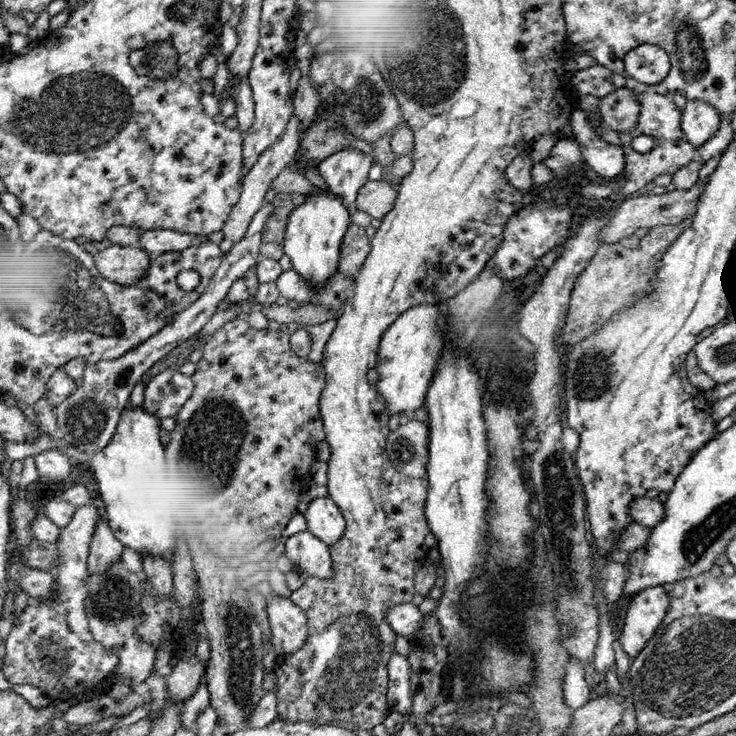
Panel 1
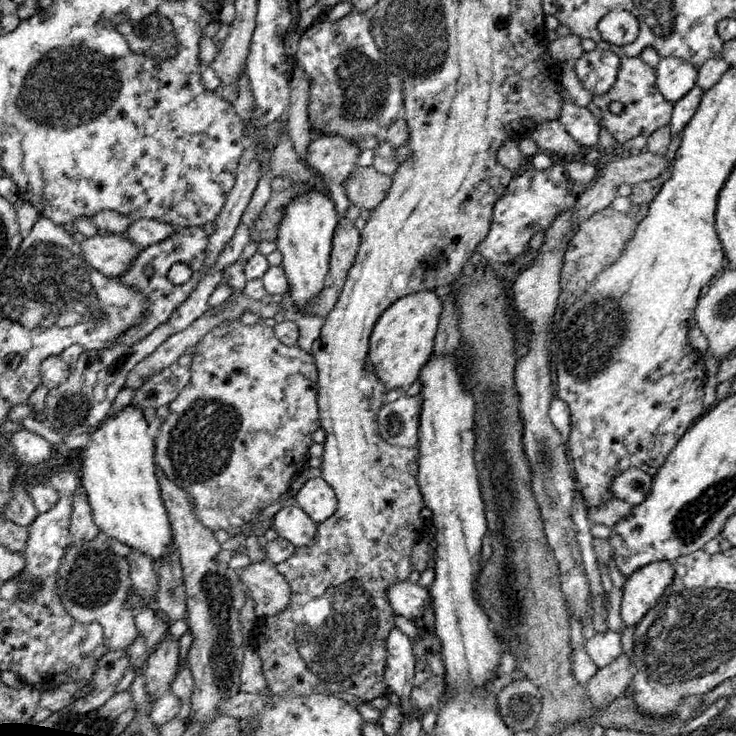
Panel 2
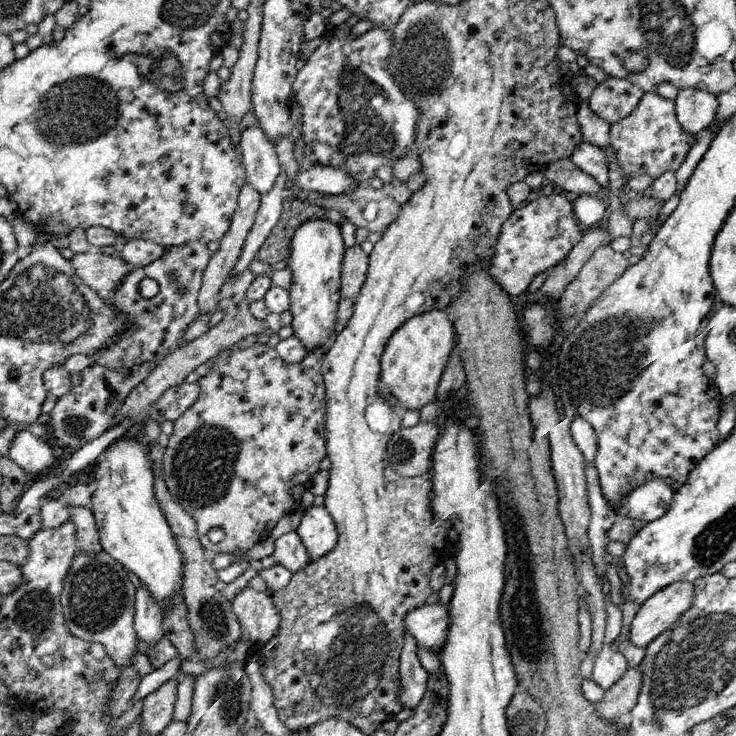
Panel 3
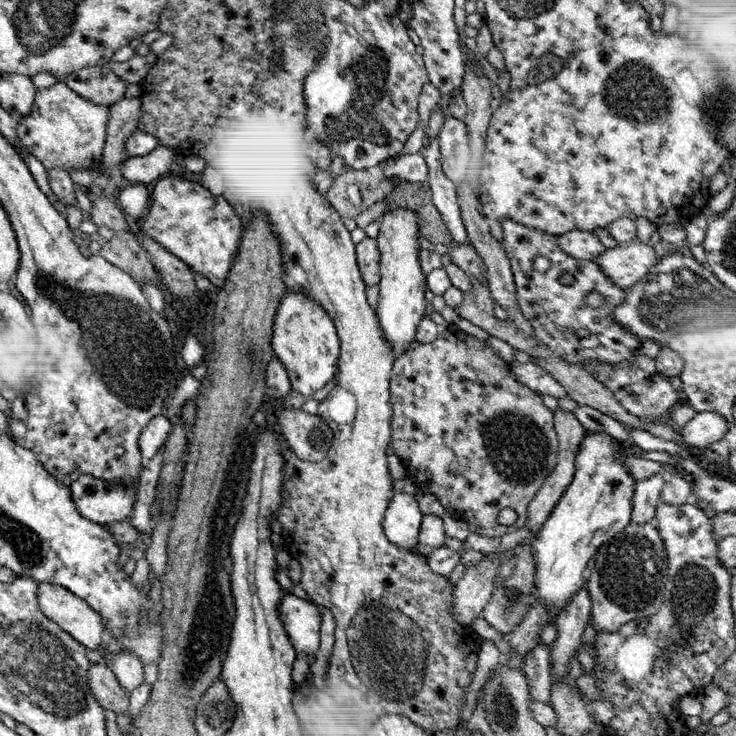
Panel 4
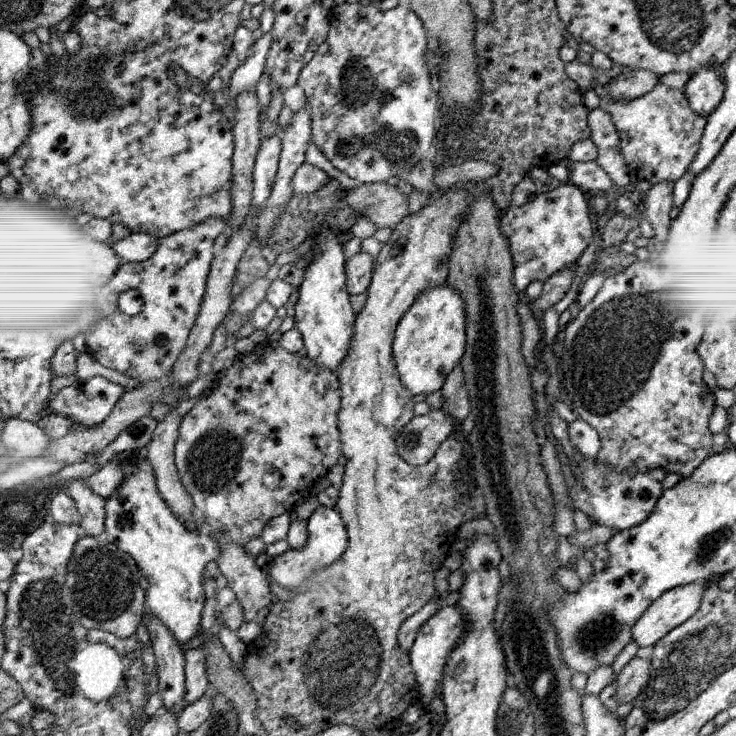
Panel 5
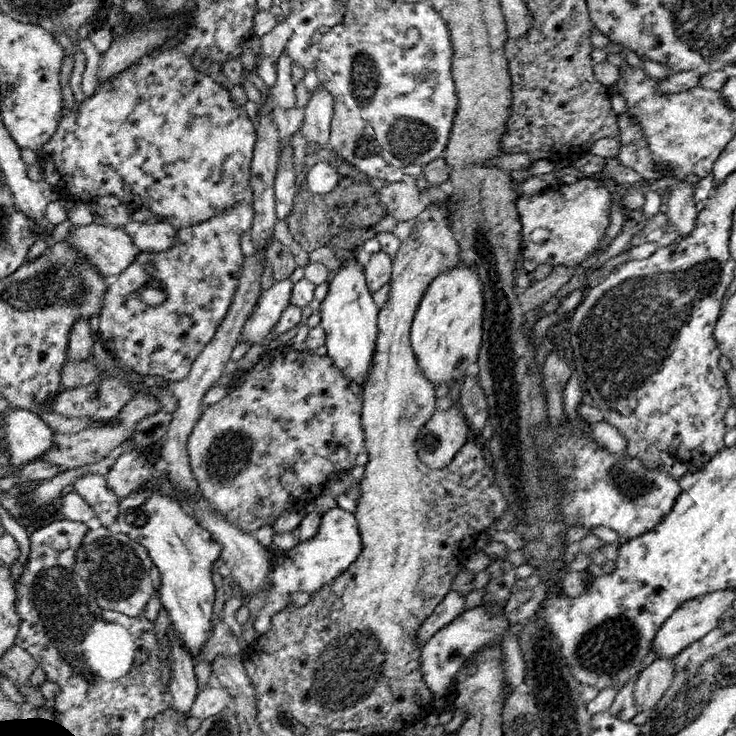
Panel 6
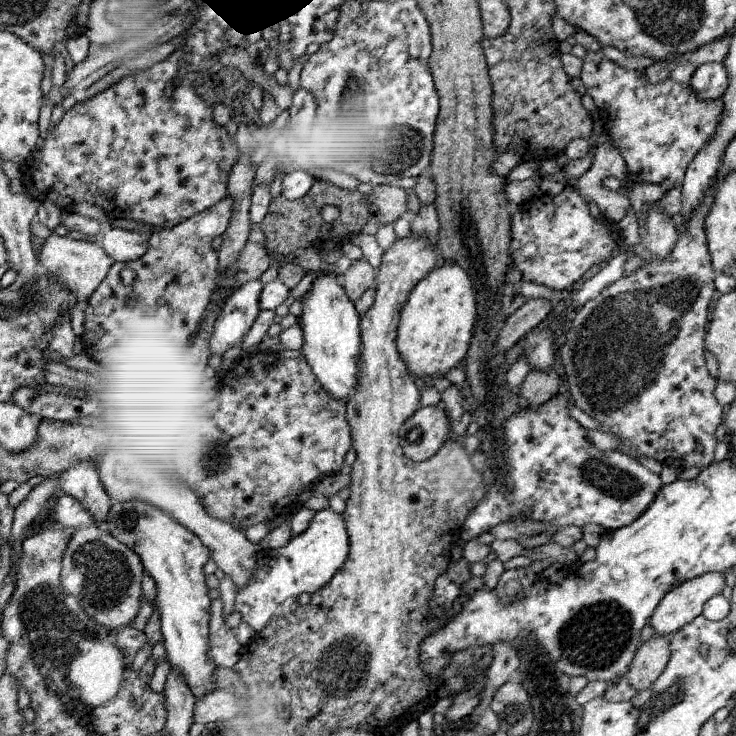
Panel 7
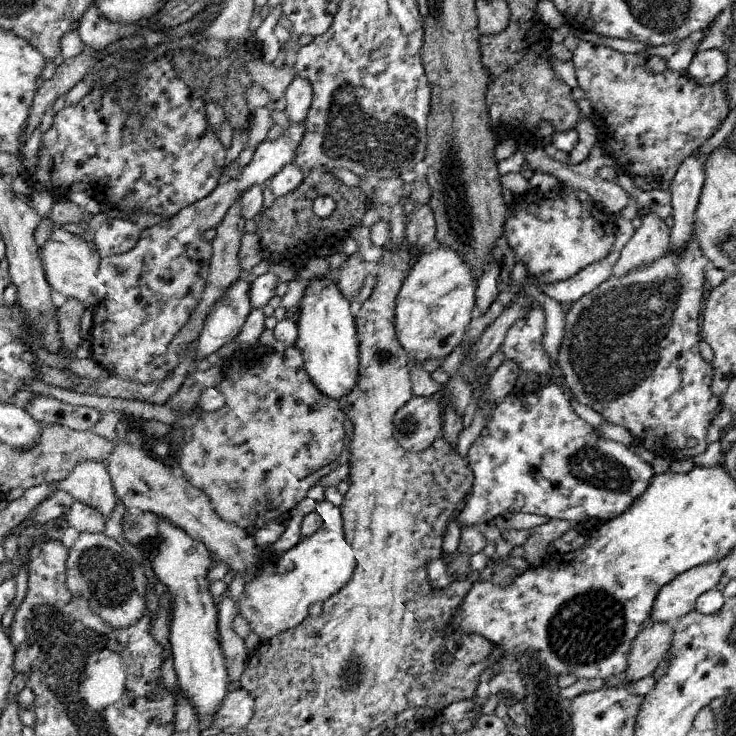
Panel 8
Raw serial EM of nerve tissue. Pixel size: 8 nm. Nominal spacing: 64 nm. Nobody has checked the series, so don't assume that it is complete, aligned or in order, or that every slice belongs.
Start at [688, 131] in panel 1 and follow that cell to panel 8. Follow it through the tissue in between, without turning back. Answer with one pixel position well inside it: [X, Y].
[709, 67]

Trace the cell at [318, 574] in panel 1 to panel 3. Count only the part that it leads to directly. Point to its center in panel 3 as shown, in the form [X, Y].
[289, 552]

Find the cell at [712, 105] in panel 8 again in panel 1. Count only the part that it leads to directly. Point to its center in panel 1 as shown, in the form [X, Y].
[660, 118]

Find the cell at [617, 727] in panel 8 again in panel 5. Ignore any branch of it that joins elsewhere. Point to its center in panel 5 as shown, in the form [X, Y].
[605, 731]

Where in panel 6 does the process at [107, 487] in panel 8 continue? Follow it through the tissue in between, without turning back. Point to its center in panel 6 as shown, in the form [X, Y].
[93, 487]

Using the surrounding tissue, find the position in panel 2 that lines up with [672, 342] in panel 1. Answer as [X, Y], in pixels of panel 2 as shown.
[670, 300]

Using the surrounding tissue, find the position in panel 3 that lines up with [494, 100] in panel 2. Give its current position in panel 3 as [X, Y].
[505, 130]

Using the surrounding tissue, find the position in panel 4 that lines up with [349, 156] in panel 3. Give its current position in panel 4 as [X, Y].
[374, 139]

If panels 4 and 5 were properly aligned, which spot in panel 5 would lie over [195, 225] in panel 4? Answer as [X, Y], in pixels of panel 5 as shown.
[543, 232]

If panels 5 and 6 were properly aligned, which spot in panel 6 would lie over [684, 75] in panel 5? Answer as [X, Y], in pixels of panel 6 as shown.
[718, 80]

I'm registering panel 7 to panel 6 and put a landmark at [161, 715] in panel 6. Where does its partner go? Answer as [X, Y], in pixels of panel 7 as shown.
[154, 730]

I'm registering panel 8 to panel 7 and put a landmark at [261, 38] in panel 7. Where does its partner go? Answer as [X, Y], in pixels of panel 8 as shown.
[254, 31]

